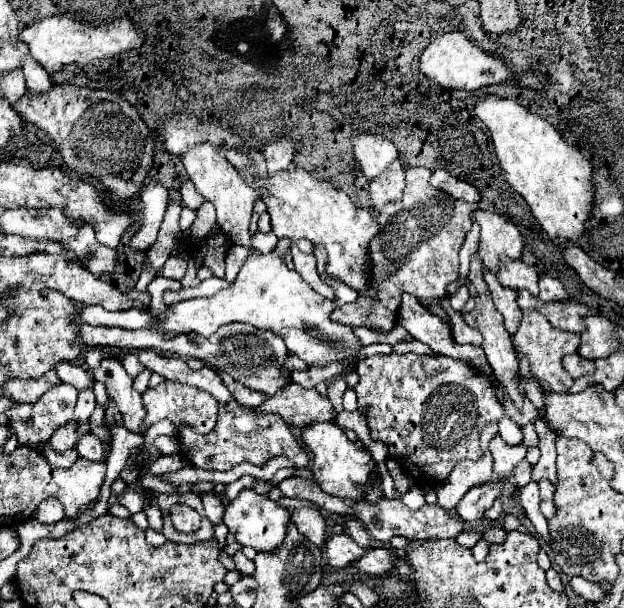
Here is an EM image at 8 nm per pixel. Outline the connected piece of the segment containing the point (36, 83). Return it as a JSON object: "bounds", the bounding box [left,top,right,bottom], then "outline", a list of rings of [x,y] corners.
{"bounds":[23,55,53,93],"outline":[[[31,55],[27,59],[23,59],[23,75],[25,75],[29,91],[45,93],[53,85],[47,71],[43,71],[43,67],[39,67],[39,63],[35,63],[35,59],[31,59]]]}

